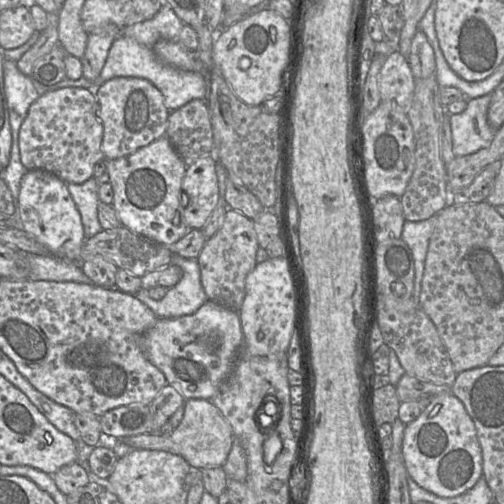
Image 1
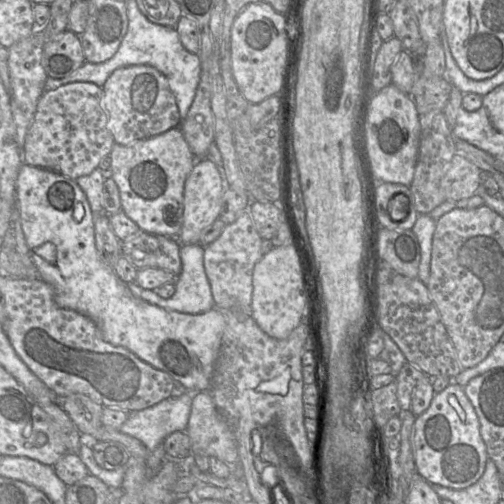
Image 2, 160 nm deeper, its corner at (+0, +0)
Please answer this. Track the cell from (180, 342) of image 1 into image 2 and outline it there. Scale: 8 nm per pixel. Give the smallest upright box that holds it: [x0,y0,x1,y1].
[16,163,225,390]

